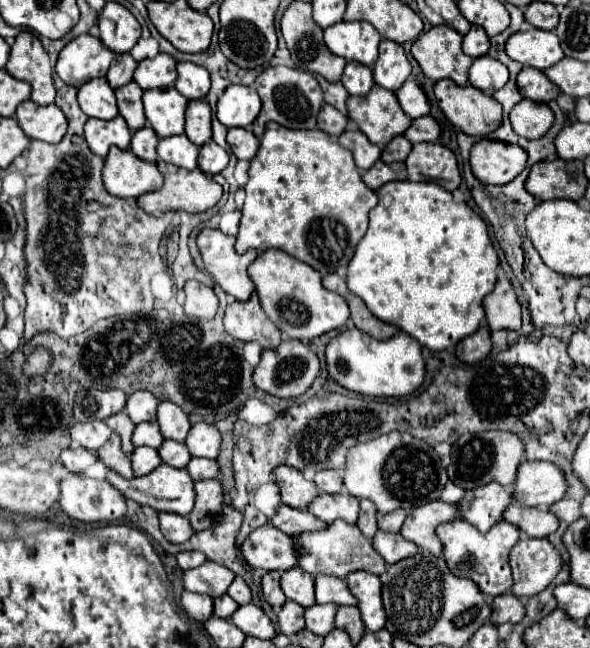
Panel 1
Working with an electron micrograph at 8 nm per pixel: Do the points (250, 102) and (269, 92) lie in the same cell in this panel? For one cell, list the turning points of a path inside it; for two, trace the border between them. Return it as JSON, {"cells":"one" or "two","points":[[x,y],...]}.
{"cells":"two","points":[[251,128],[251,124],[256,120],[256,117],[258,117],[261,111],[261,99],[258,93],[256,93],[256,88],[254,85]]}

